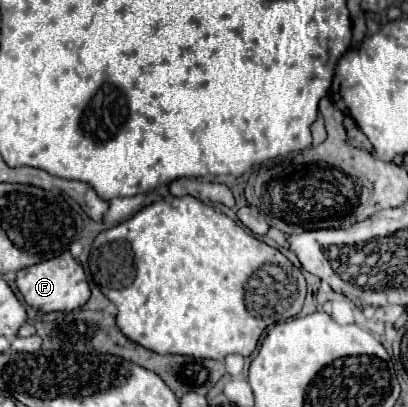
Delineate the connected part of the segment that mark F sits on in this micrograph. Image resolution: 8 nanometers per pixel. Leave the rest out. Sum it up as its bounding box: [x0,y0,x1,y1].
[16,251,90,313]

